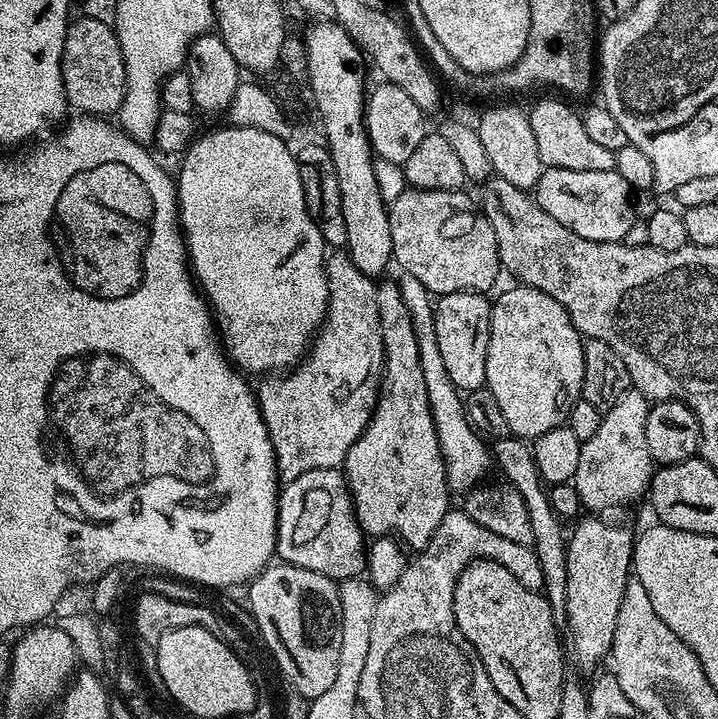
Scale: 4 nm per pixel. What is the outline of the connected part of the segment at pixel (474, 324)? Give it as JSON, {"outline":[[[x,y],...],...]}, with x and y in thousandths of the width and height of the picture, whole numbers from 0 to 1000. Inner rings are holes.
{"outline":[[[628,406],[613,412],[604,424],[611,491],[616,492],[627,530],[642,547],[653,548],[666,544],[667,540],[675,538],[677,492],[682,476],[682,442],[685,441],[685,424],[681,413],[667,406]]]}

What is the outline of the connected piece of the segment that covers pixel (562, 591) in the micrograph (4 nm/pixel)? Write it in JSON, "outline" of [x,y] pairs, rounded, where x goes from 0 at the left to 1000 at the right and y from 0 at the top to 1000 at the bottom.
{"outline":[[[708,605],[702,611],[687,611],[682,624],[689,650],[696,650],[696,656],[702,661],[698,663],[712,673],[716,682],[721,682],[721,687],[727,687],[727,698],[733,698],[733,709],[738,715],[738,734],[744,737],[741,757],[749,771],[749,796],[751,800],[758,800],[755,826],[763,834],[765,843],[769,844],[772,865],[776,871],[790,869],[788,771],[791,769],[791,752],[783,734],[786,732],[769,708],[769,698],[763,693],[763,679],[749,659],[749,648],[744,643],[741,624],[731,613],[714,605]]]}

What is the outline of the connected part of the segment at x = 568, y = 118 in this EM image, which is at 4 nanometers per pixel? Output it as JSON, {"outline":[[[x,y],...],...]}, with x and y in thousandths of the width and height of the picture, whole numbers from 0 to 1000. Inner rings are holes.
{"outline":[[[752,139],[742,150],[734,152],[738,181],[749,196],[749,220],[755,220],[759,234],[783,236],[844,236],[854,238],[858,231],[858,213],[840,200],[827,197],[816,186],[812,160],[780,139]]]}

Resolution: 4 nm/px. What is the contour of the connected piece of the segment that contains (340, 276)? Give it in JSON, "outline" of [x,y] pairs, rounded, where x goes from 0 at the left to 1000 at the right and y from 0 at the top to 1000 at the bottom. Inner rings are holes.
{"outline":[[[483,353],[458,355],[454,371],[457,435],[451,439],[451,449],[440,463],[426,498],[400,520],[369,527],[373,530],[359,540],[362,574],[370,587],[370,598],[384,633],[384,661],[396,670],[415,665],[415,659],[426,659],[426,654],[474,651],[478,647],[482,631],[493,615],[499,615],[515,587],[535,527],[535,483],[526,453],[526,420],[519,385],[504,381]]]}

